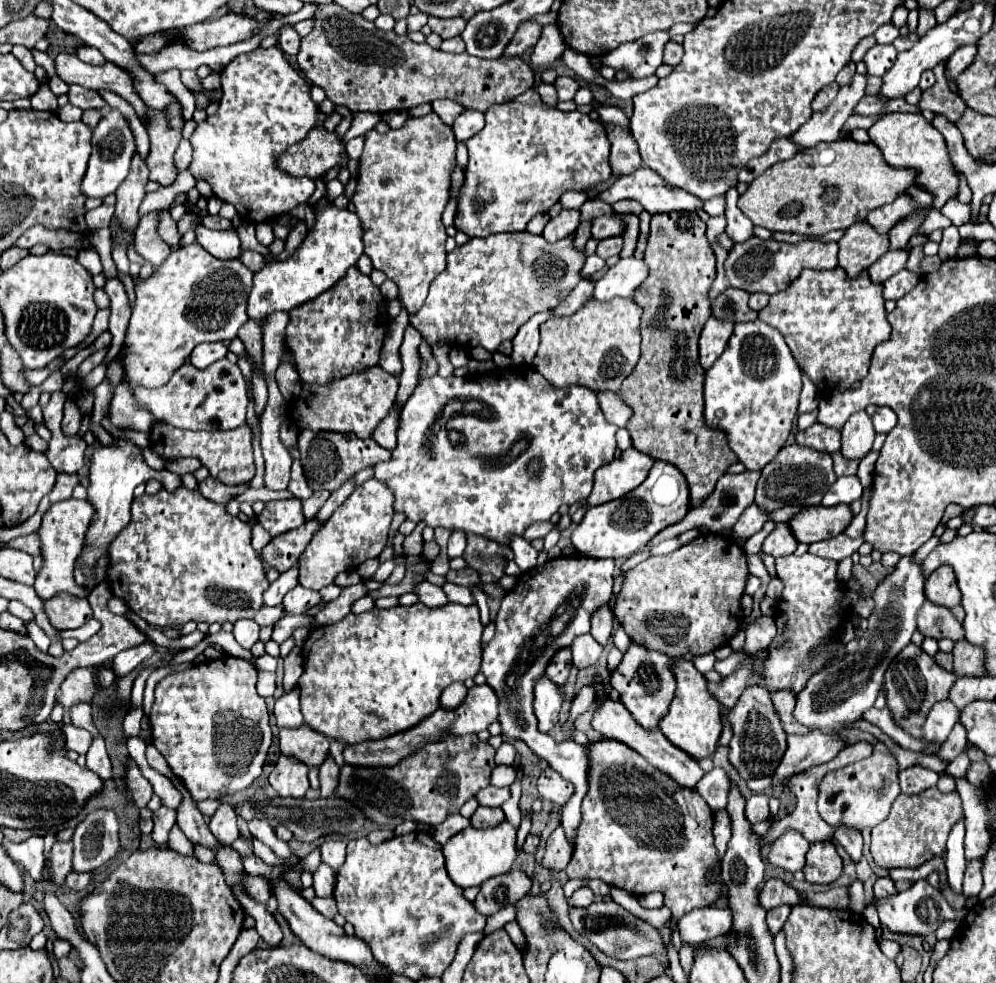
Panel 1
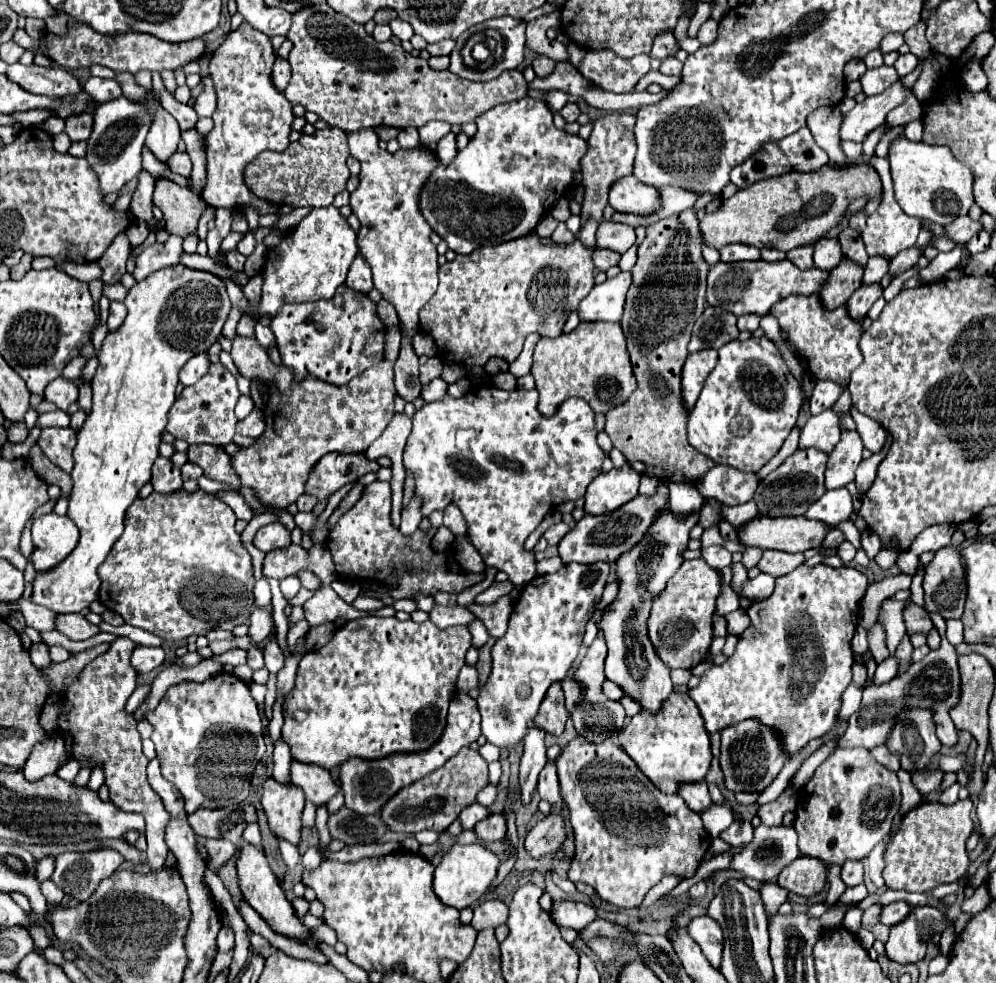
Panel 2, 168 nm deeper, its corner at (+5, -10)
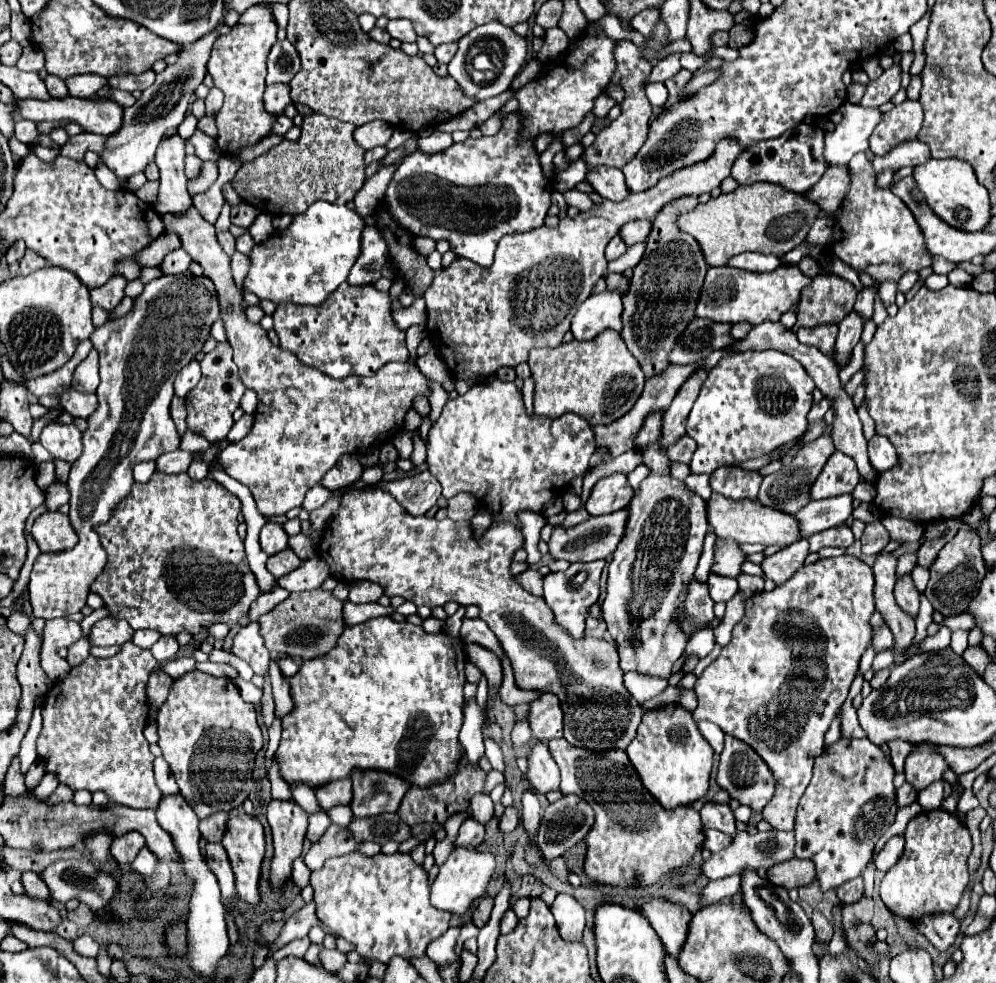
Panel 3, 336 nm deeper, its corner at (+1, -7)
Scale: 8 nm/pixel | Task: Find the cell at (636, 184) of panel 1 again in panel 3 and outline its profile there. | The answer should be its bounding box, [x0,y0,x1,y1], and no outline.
[586,167,630,201]

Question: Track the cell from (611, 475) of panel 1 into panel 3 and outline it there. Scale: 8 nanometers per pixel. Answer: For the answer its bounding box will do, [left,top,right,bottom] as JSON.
[584,473,634,515]

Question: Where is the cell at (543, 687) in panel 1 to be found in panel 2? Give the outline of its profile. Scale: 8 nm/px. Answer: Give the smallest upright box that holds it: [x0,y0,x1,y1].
[520,726,546,804]

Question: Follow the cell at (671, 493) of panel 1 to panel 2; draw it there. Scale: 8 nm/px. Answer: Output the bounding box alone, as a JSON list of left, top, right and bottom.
[558,484,670,564]

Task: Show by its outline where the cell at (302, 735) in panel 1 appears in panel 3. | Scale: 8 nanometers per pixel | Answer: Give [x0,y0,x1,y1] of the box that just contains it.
[316,779,352,811]

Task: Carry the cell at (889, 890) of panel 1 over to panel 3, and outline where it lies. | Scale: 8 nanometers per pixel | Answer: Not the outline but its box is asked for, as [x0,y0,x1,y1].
[916,915,960,951]

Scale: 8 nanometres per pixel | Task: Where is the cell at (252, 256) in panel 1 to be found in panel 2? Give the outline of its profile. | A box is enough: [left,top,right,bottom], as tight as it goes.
[226,250,246,272]

